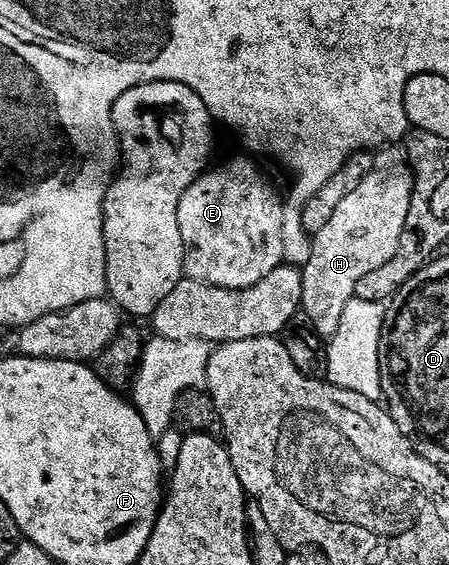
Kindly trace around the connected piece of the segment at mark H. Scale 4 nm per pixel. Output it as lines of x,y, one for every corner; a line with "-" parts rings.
380,157
376,166
341,199
336,210
328,217
328,222
311,238
312,250
310,259
302,266
304,278
300,281
300,305
304,308
303,320
314,335
330,339
338,331
338,323
342,323
342,311
346,311
346,303
350,303
356,294
358,283
370,271
378,271
378,267
390,263
405,240
404,229
409,228
408,212
414,203
414,178
406,164
405,158

